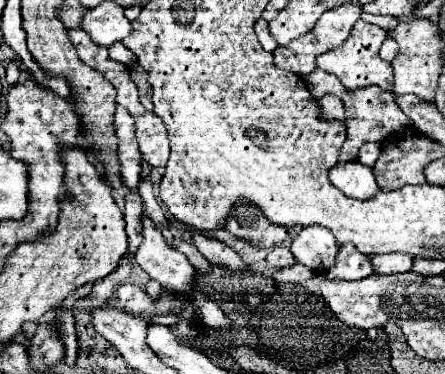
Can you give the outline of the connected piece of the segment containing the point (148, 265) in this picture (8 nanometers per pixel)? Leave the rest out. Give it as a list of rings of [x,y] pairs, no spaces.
[[[143,213],[143,243],[133,255],[135,263],[165,289],[179,293],[191,291],[195,269],[183,253],[169,247],[162,233],[159,233]]]

